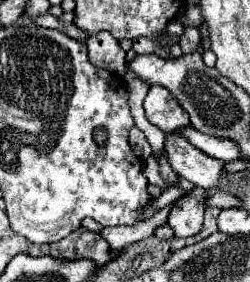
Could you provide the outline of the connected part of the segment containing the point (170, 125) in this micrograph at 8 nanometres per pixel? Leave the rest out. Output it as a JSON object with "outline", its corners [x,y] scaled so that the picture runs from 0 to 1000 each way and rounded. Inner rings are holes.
{"outline":[[[644,301],[596,309],[596,330],[580,344],[572,379],[580,379],[588,422],[660,472],[684,472],[716,450],[756,443],[756,408],[700,358],[700,344]]]}

